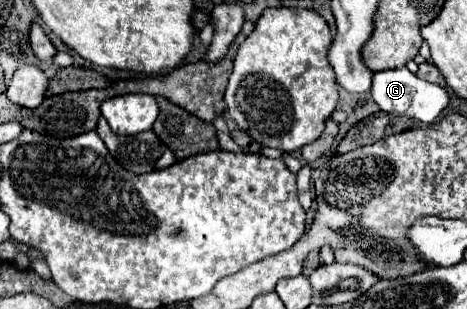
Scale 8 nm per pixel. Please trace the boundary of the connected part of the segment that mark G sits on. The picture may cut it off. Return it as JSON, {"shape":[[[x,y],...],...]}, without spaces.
{"shape":[[[406,66],[398,68],[398,70],[376,72],[370,92],[372,92],[372,98],[380,106],[382,112],[388,112],[388,114],[394,114],[394,116],[416,118],[424,124],[432,124],[442,114],[442,110],[448,108],[448,104],[450,104],[450,96],[442,86],[418,80],[416,74],[412,74]]]}

